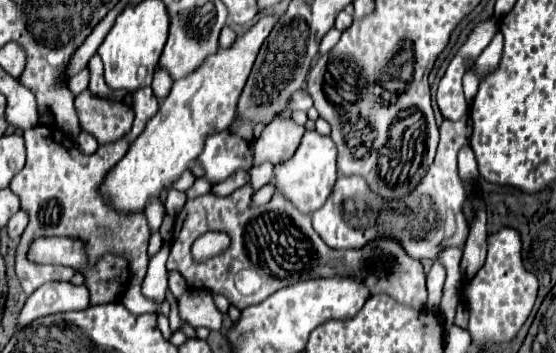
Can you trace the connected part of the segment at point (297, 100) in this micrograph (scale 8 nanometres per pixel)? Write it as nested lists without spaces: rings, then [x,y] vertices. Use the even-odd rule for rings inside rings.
[[[300,90],[300,92],[296,92],[294,96],[292,96],[292,104],[290,104],[290,108],[292,110],[308,110],[308,108],[312,108],[312,100],[310,100],[310,96],[304,92],[304,90]]]

